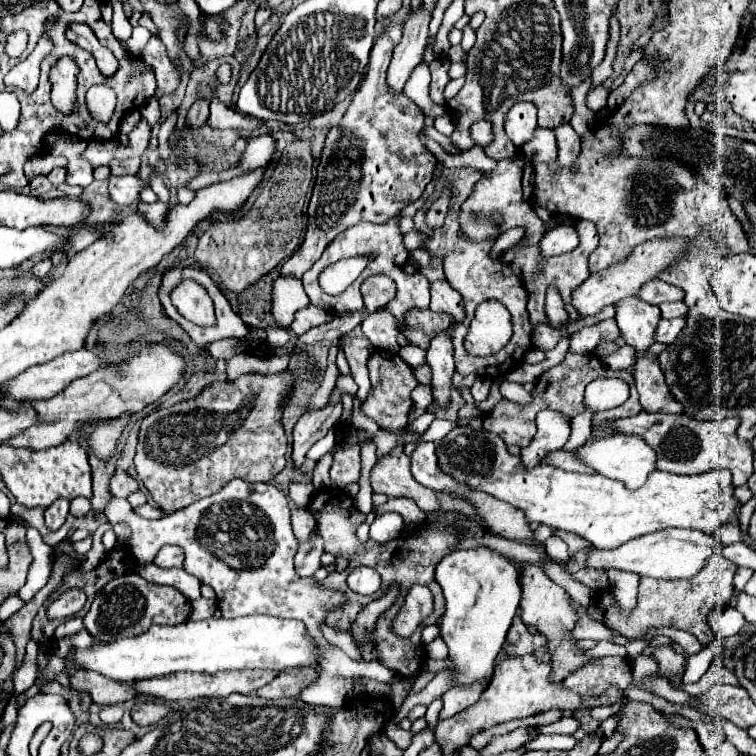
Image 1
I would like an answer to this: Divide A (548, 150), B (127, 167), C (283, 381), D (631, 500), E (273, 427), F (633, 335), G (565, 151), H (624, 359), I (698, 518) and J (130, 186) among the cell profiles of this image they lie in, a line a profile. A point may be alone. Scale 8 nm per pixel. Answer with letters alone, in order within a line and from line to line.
A
B
C E
D I
F
G
H
J

